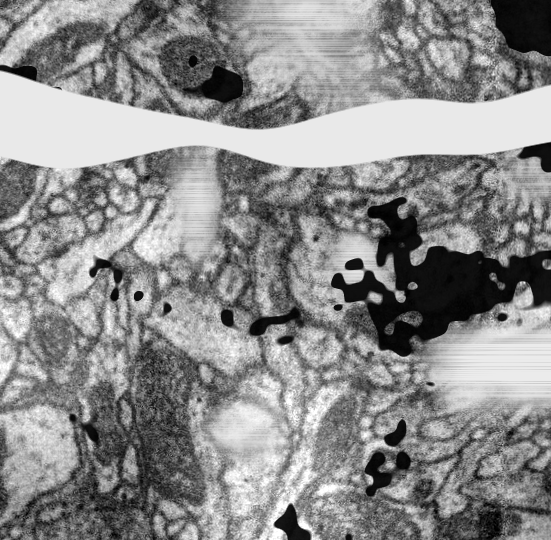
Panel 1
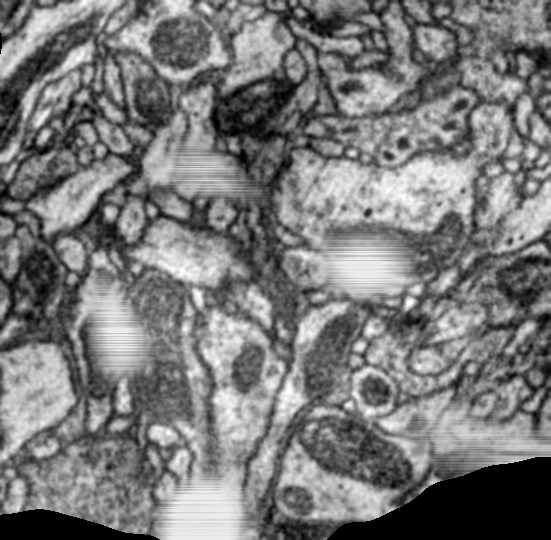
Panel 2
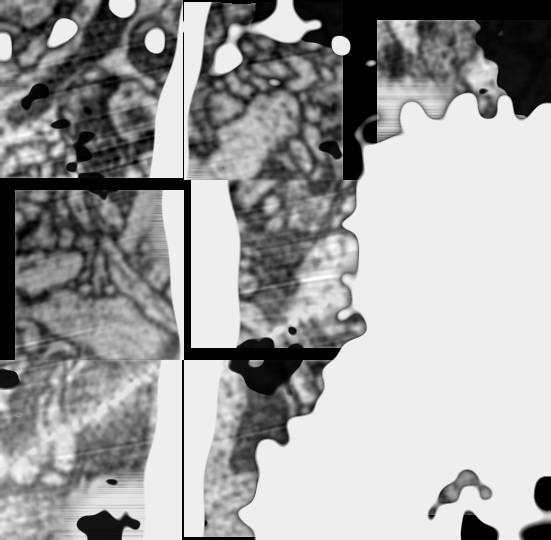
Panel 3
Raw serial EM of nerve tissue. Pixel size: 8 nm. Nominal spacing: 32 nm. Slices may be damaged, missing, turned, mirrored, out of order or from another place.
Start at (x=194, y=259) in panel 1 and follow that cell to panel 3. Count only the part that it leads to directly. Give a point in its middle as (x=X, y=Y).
(x=158, y=275)

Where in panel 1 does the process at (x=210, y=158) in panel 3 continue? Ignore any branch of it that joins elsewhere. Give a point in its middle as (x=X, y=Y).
(x=272, y=74)

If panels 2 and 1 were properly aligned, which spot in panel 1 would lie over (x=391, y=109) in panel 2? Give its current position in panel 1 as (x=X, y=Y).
(x=402, y=178)

